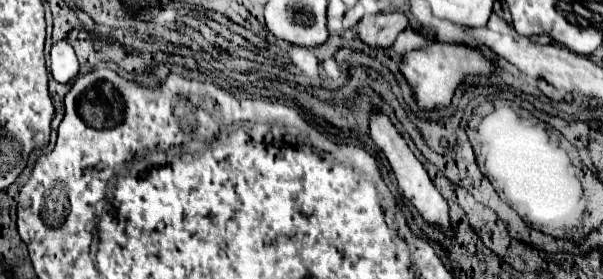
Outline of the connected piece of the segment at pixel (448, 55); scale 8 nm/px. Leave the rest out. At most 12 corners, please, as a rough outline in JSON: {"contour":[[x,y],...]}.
{"contour":[[434,42],[400,66],[420,108],[448,106],[468,74],[490,74],[490,58]]}

